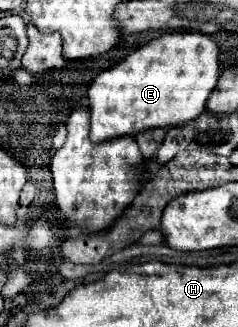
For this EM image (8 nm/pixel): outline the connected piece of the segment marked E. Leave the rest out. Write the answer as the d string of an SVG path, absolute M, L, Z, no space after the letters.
M164 33L146 45L134 49L128 57L102 71L88 89L88 105L92 113L92 141L100 143L118 135L136 135L142 129L150 127L174 127L196 119L206 109L206 99L214 91L220 75L218 65L218 47L216 43L202 33Z

